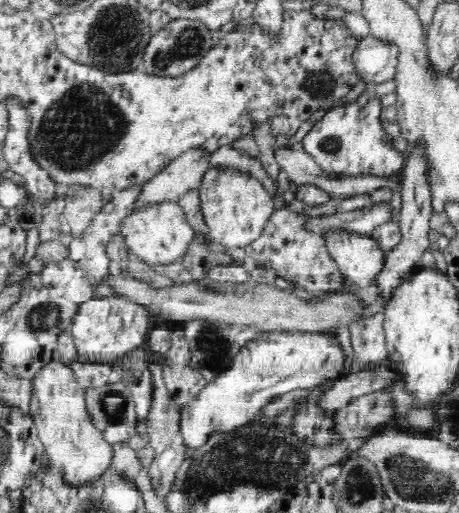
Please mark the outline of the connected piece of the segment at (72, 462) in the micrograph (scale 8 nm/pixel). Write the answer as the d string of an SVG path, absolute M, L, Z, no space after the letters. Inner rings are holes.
M53 360L33 378L34 392L29 404L39 440L43 443L49 464L73 488L99 481L113 465L113 445L92 424L86 407L86 391L74 379L69 366Z

